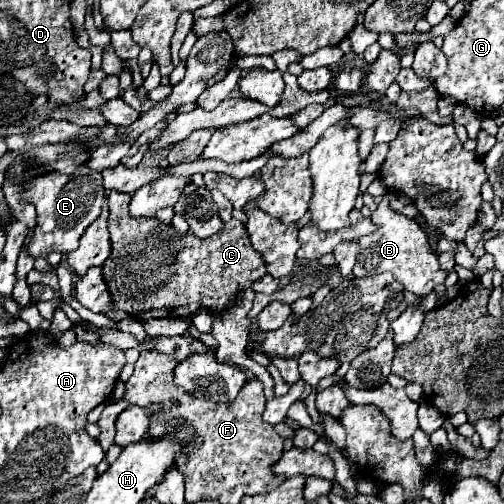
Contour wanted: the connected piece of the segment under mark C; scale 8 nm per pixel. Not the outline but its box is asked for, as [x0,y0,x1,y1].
[102,194,266,320]

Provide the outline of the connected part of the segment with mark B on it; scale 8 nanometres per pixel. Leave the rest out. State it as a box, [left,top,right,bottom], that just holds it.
[354,194,448,296]

